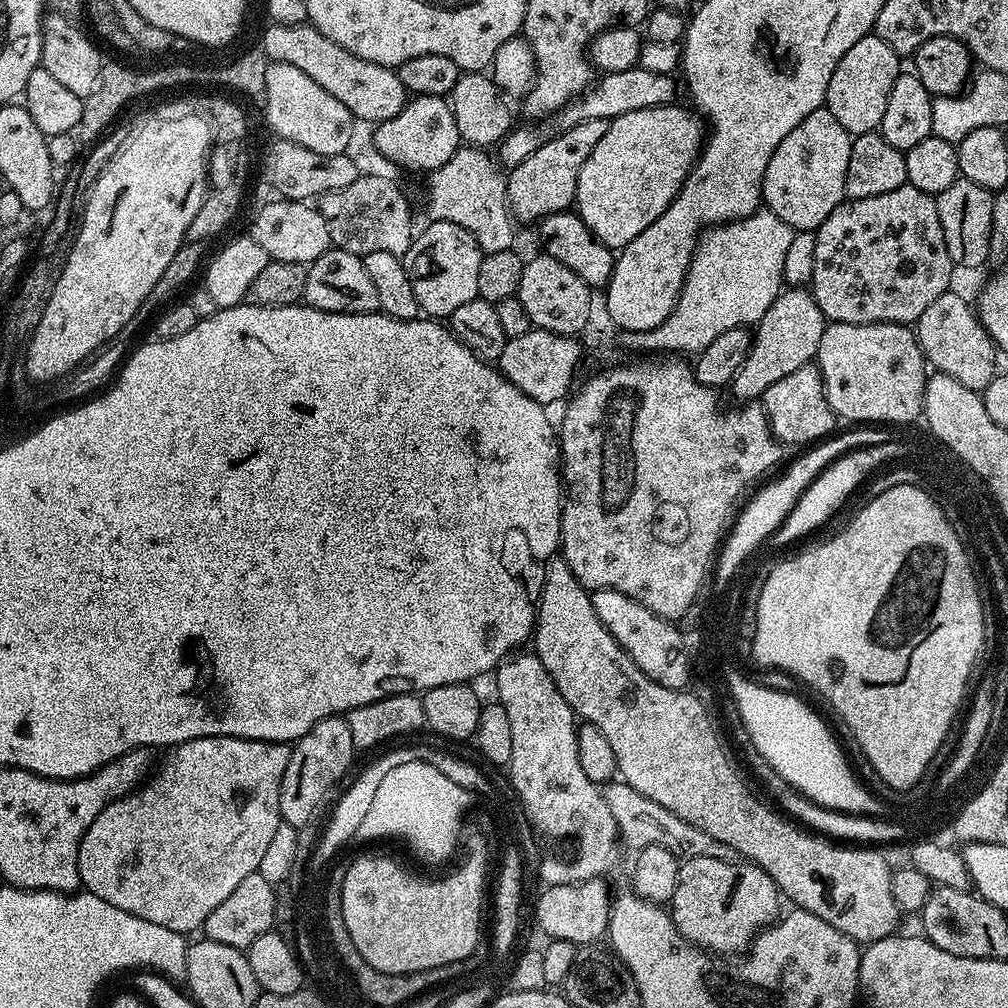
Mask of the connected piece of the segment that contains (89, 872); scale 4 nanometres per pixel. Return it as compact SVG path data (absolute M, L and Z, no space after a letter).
M207 736L175 745L169 752L172 753L165 758L164 765L161 768L159 765L155 769L154 775L147 783L131 792L129 796L125 796L123 800L115 800L113 804L106 806L106 810L102 810L102 814L98 814L98 818L94 818L94 822L90 822L90 830L86 830L78 850L78 870L81 885L98 898L102 898L102 902L110 902L110 906L118 906L118 910L126 910L126 914L146 918L146 922L154 922L154 926L166 926L166 930L185 934L199 933L204 927L206 918L210 918L211 912L238 887L238 882L242 882L242 878L250 878L250 874L260 871L262 854L266 850L266 845L270 843L270 837L274 835L274 830L278 830L278 826L282 822L278 794L282 786L282 774L286 774L286 765L290 762L292 749L289 745L265 740L243 740L233 736Z

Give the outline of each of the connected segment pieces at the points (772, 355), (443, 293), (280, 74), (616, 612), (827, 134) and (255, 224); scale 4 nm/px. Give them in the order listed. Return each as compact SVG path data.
M785 287L780 296L774 298L770 310L762 314L760 323L755 325L746 362L732 379L730 391L737 396L737 401L759 401L764 392L774 386L774 382L779 382L786 378L786 374L794 374L794 370L813 363L825 327L824 315L822 310L818 310L818 302L814 302L811 291L807 287Z
M432 220L421 232L419 229L402 259L421 313L428 318L449 318L458 306L478 297L478 266L484 255L472 235L454 222Z
M269 63L262 103L273 137L298 142L298 146L306 146L306 150L315 150L317 154L342 154L351 149L352 131L358 127L352 112L295 66Z
M597 588L591 593L592 605L606 630L630 654L630 658L648 677L667 688L687 689L690 661L683 634L671 620L664 620L634 598L613 588Z
M821 106L814 114L806 114L806 118L778 142L766 166L763 207L778 214L778 218L796 232L815 233L845 199L844 183L851 145L852 137L828 108Z
M272 198L256 212L252 220L250 235L269 258L282 262L298 262L305 266L312 264L330 247L330 228L319 207L302 200Z

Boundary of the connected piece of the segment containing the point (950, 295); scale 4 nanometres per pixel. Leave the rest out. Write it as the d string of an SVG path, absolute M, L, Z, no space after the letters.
M956 290L943 292L922 314L916 319L914 325L916 341L920 343L920 349L925 361L933 364L933 369L942 374L950 374L957 382L962 382L975 392L983 392L986 386L996 377L998 365L996 356L998 349L990 334L982 326L977 309L968 305L964 296L959 296Z

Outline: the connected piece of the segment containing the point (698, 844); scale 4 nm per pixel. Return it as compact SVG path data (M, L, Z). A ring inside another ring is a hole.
M612 782L607 785L606 795L610 814L614 814L616 828L620 831L620 840L625 849L639 850L646 846L666 846L677 858L689 860L690 858L718 858L722 862L736 860L737 855L726 842L718 842L718 838L713 838L711 834L706 834L706 830L698 830L698 826L690 826L678 814L670 814L658 802L650 802L646 794L638 794L626 783Z

